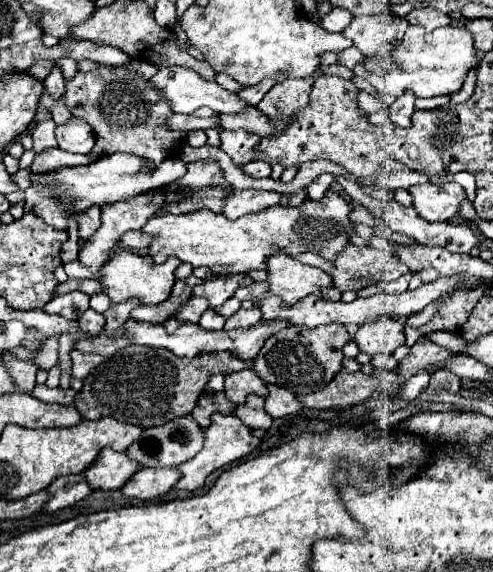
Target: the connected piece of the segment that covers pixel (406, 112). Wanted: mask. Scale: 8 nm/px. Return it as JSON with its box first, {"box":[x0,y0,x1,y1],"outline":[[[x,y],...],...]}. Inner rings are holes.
{"box":[389,92,415,128],"outline":[[[405,92],[401,98],[397,98],[391,106],[389,106],[389,114],[395,126],[401,128],[409,128],[411,126],[411,116],[415,112],[415,94],[413,92]]]}

